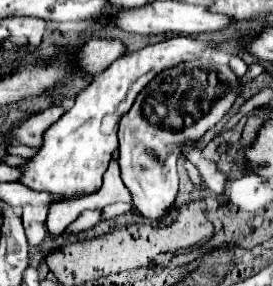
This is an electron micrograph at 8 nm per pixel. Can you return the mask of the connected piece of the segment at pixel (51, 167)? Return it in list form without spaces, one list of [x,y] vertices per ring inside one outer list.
[[[173,37],[155,45],[147,45],[113,61],[109,69],[95,77],[93,83],[77,95],[75,105],[43,133],[43,143],[37,153],[17,167],[21,171],[19,183],[27,185],[33,191],[47,191],[71,199],[97,193],[101,189],[103,173],[107,171],[107,165],[111,161],[111,151],[117,147],[117,121],[121,119],[121,113],[129,109],[133,97],[137,97],[137,93],[161,69],[177,65],[187,53],[201,57],[213,47],[213,41]]]

